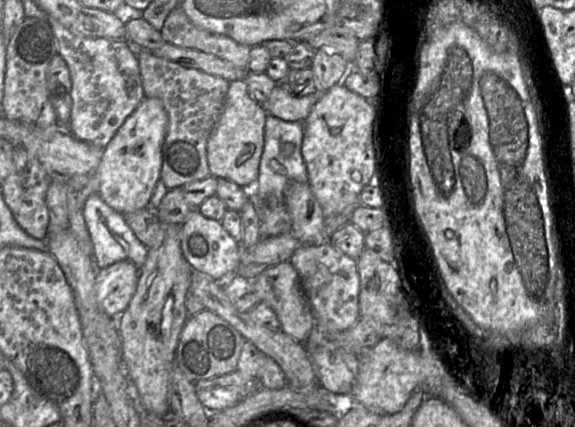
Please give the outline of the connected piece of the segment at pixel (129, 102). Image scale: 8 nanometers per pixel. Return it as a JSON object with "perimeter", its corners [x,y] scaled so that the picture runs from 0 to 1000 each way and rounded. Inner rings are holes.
{"perimeter":[[[89,37],[82,52],[125,190],[118,302],[134,326],[179,351],[252,227],[235,112],[221,94],[132,82]]]}

